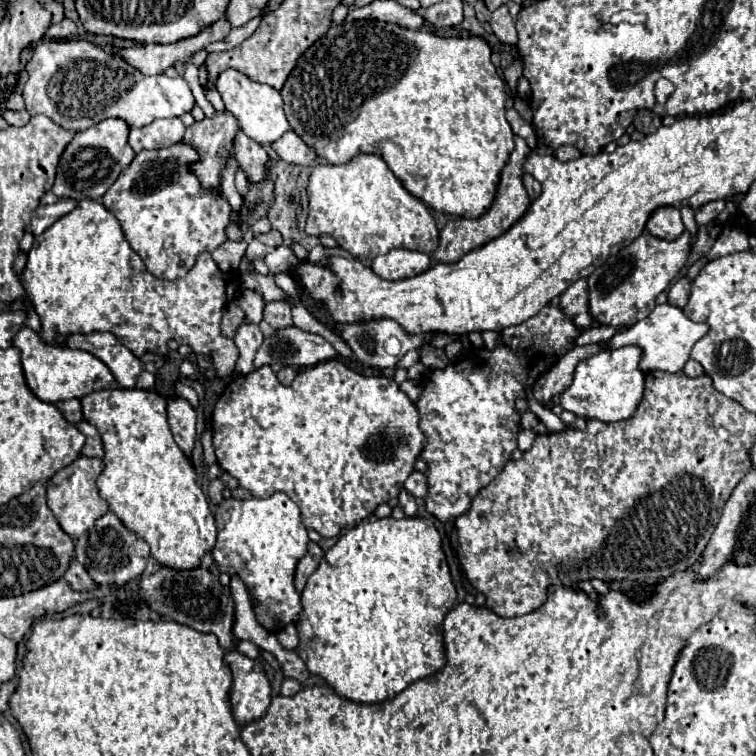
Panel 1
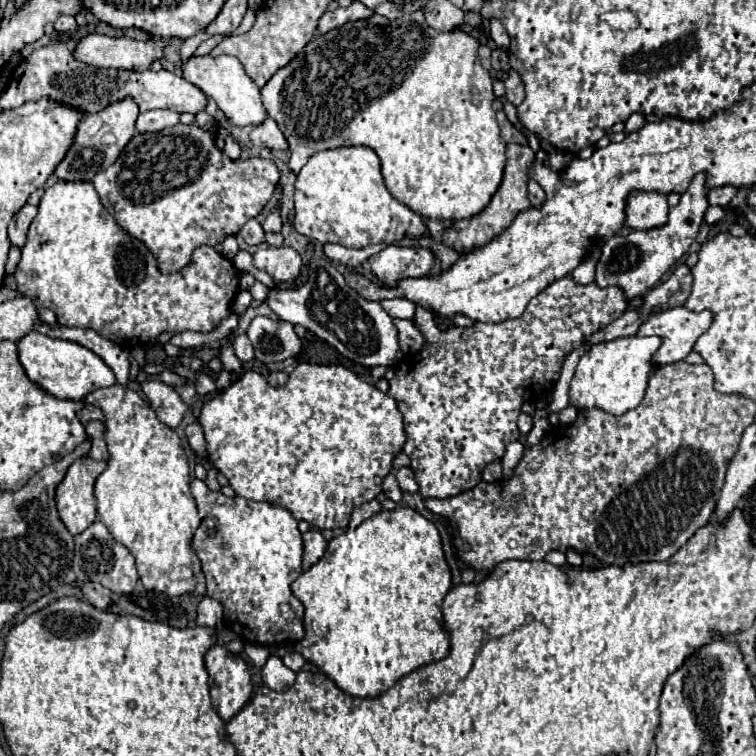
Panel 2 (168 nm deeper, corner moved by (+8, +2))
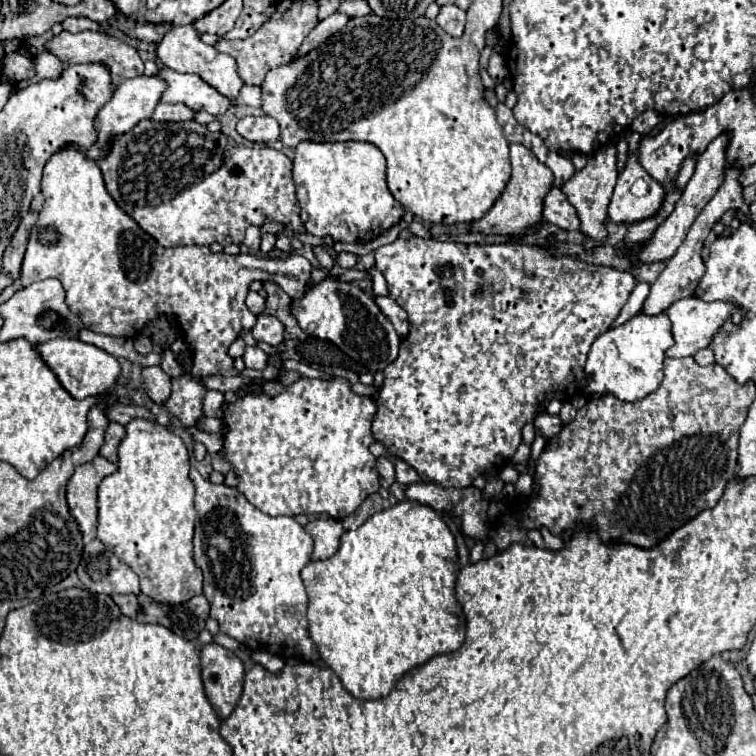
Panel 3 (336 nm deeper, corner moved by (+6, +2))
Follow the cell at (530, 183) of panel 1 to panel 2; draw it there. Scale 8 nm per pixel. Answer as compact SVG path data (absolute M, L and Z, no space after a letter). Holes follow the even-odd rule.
M530 181L528 189L530 189L530 201L532 201L532 207L540 207L540 205L546 201L544 189L542 189L536 181Z

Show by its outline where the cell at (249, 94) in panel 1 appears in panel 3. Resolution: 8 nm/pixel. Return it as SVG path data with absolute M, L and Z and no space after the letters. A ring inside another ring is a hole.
M178 25L172 27L166 37L162 39L162 43L156 49L156 55L160 57L160 61L178 71L178 73L194 73L200 79L204 79L210 87L214 87L220 95L228 97L228 99L236 99L240 95L240 89L244 87L244 81L238 75L238 65L236 59L226 55L226 53L218 53L212 45L206 45L200 41L198 31L192 25Z

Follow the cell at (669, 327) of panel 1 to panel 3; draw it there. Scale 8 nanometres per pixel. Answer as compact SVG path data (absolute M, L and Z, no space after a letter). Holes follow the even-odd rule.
M686 297L686 299L672 303L666 309L666 315L672 321L672 335L674 335L674 345L666 351L666 357L690 357L696 351L708 347L710 339L714 337L714 333L718 331L718 327L722 325L722 321L726 317L732 317L734 323L738 323L742 319L742 313L738 307L734 307L730 303L722 303L722 301L708 303L698 297Z

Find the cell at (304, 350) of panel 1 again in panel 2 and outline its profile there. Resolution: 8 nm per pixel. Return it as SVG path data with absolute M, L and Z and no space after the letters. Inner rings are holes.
M256 317L246 335L254 345L256 359L262 363L284 361L302 351L302 341L294 333L294 325L282 319Z

